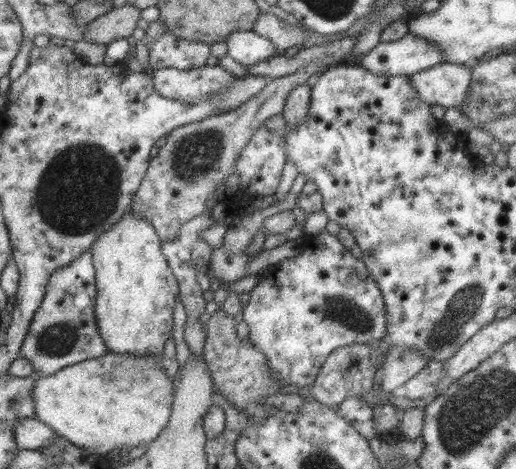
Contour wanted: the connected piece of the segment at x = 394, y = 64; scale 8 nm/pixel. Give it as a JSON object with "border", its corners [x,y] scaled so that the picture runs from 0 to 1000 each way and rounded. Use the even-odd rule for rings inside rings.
{"border":[[[789,68],[766,90],[734,90],[703,117],[696,141],[727,160],[795,164],[859,134],[843,96]]]}

